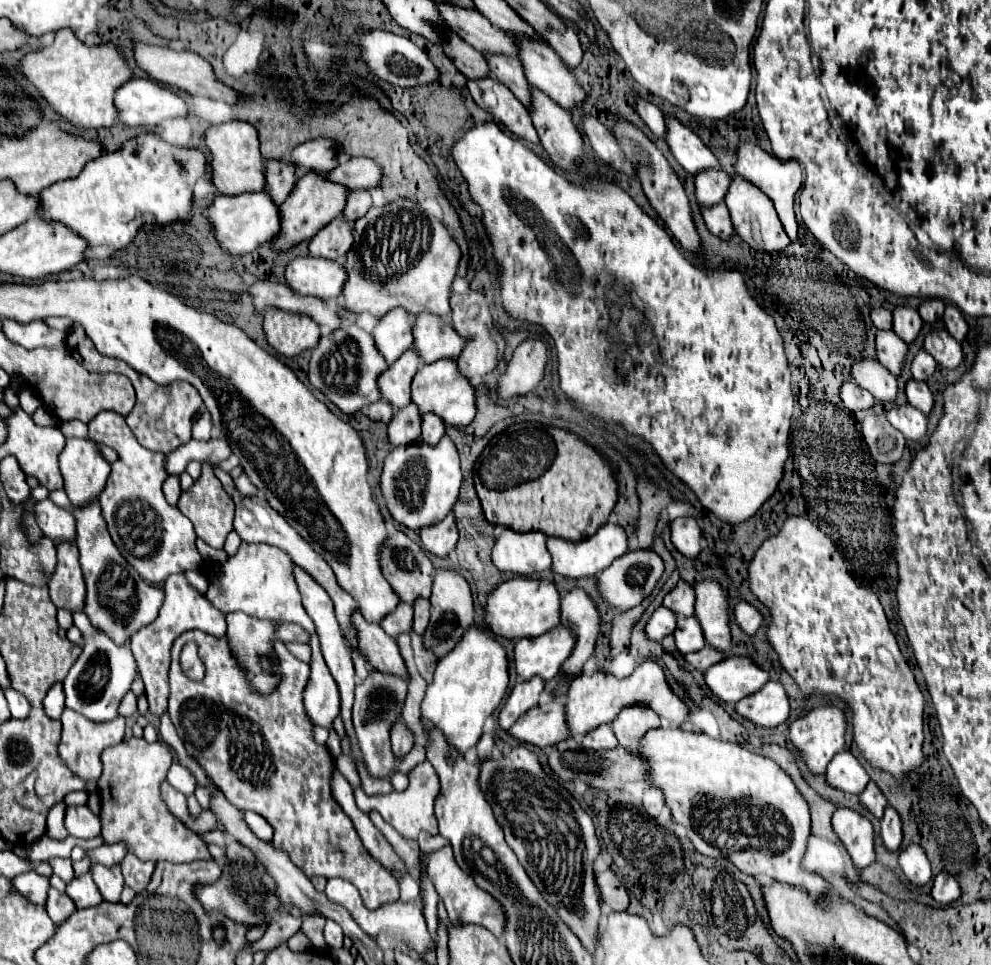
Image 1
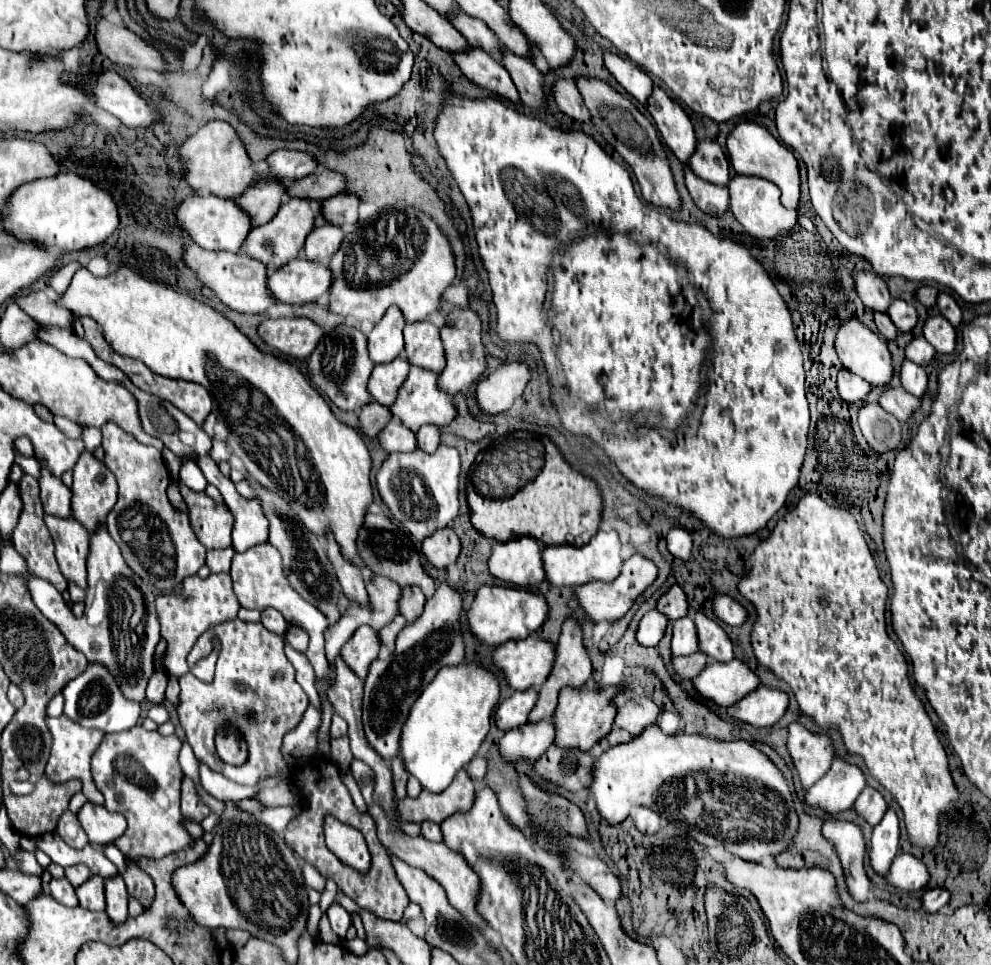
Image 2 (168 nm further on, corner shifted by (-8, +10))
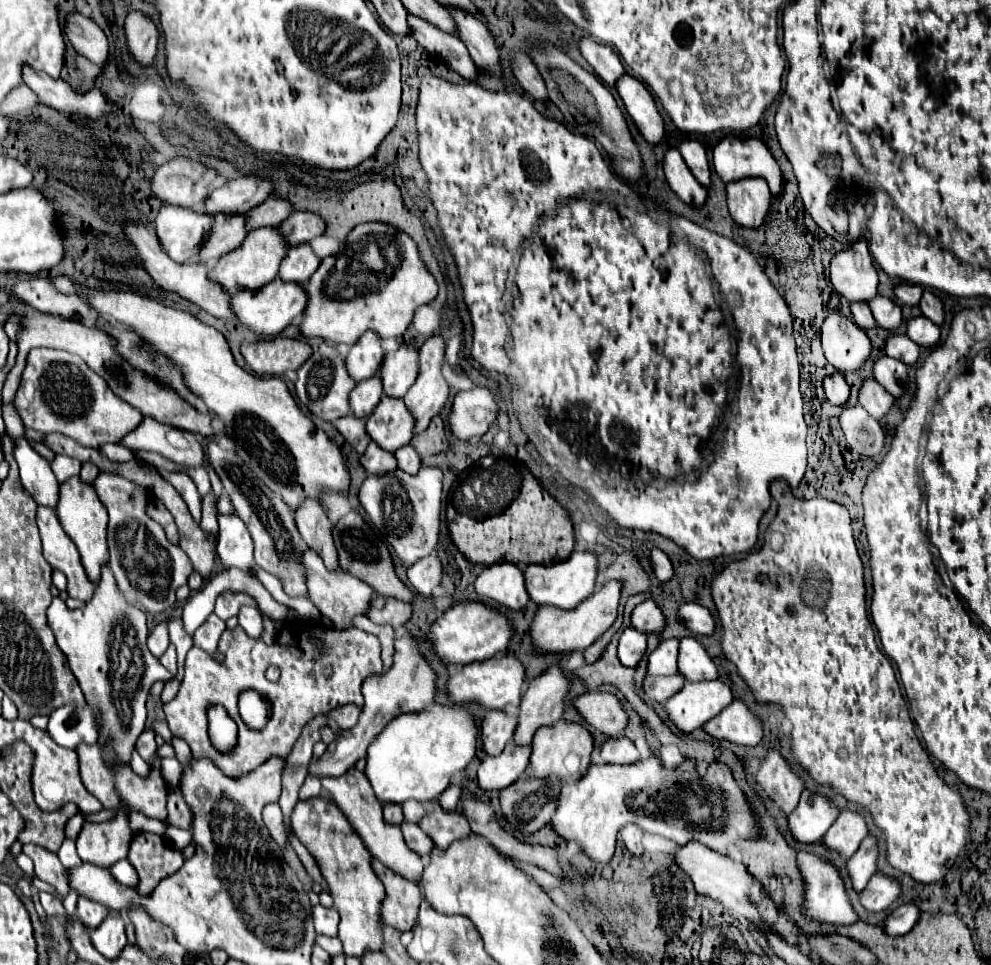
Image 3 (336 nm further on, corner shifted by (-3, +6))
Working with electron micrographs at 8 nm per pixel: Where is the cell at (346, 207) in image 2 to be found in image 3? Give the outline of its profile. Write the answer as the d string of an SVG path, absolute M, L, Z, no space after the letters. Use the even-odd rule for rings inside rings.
M294 210L282 224L280 224L282 236L288 240L290 246L310 242L316 236L322 236L326 232L326 222L316 212L308 210Z

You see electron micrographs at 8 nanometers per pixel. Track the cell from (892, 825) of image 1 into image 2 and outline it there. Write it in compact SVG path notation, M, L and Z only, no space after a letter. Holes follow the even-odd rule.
M889 808L883 820L873 828L873 836L871 836L869 862L875 874L883 876L889 870L897 854L897 846L899 846L899 820L897 814Z

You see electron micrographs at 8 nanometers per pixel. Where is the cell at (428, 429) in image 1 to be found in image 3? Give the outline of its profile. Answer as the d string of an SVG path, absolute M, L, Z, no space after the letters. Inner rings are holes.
M406 444L400 450L396 450L396 460L398 460L398 468L402 468L408 474L416 474L422 466L422 460L412 444Z

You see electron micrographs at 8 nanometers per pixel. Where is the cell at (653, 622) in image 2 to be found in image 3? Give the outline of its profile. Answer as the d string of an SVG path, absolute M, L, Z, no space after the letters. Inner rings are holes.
M628 626L622 636L620 636L620 644L618 644L618 658L624 666L636 666L644 652L646 652L646 640L648 636L642 634L640 630L634 630L632 626Z

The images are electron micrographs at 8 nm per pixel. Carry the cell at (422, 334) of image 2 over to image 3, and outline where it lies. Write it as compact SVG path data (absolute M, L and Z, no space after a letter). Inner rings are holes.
M402 342L398 350L386 354L382 364L382 384L384 394L402 398L406 390L414 384L418 374L418 348L412 342Z

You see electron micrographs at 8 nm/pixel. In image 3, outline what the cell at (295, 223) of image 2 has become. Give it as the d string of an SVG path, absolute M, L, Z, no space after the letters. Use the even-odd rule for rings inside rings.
M262 228L262 230L252 230L246 240L242 242L242 246L238 246L236 250L224 254L218 264L212 268L210 278L218 284L222 284L226 290L256 290L262 288L264 284L268 284L270 280L274 280L278 276L278 266L282 264L282 258L286 256L288 246L286 242L282 242L282 238L278 238L278 228Z

